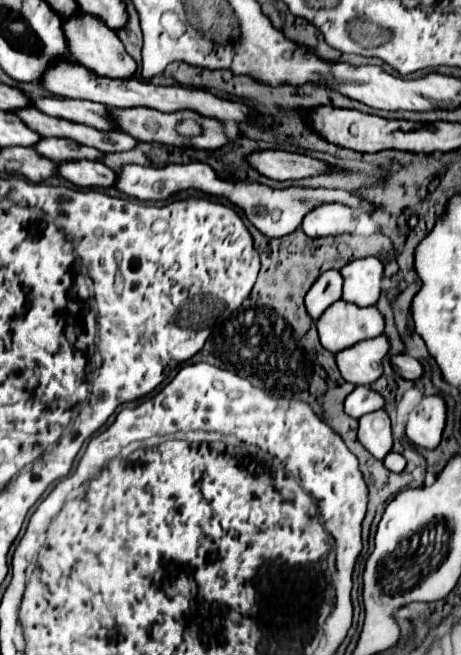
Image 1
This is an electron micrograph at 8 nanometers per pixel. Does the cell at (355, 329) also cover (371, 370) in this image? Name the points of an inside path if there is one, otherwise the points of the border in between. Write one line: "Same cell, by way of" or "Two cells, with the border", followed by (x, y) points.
Two cells, with the border (335, 354), (348, 349), (348, 347), (352, 347), (352, 345), (356, 345), (360, 341), (364, 341), (364, 339), (373, 339), (383, 334)

